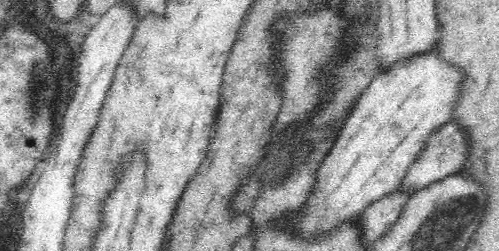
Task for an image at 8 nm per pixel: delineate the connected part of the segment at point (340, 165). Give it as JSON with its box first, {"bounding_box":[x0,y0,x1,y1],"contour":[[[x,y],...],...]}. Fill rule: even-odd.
{"bounding_box":[300,48,458,233],"contour":[[[436,48],[417,60],[404,61],[396,69],[376,75],[345,121],[326,161],[322,161],[322,169],[318,169],[318,194],[313,193],[305,213],[300,213],[301,233],[334,229],[338,221],[363,213],[367,205],[394,192],[414,157],[418,157],[426,137],[451,121],[454,89],[458,89],[458,71],[442,65]]]}

